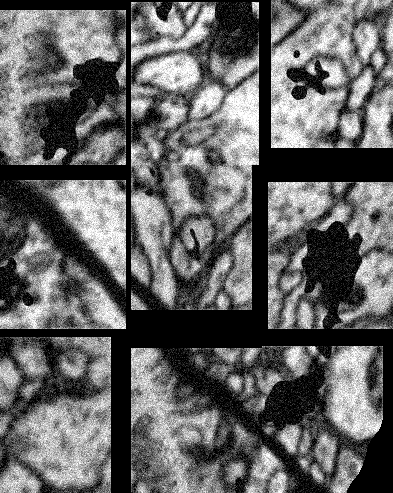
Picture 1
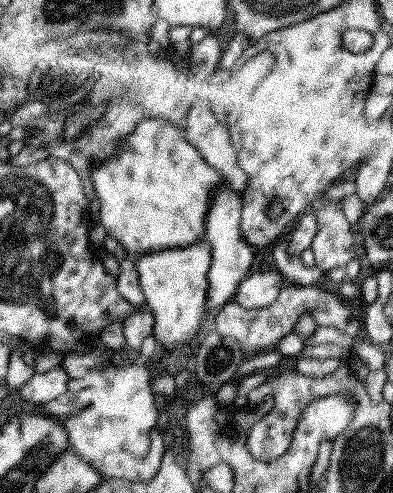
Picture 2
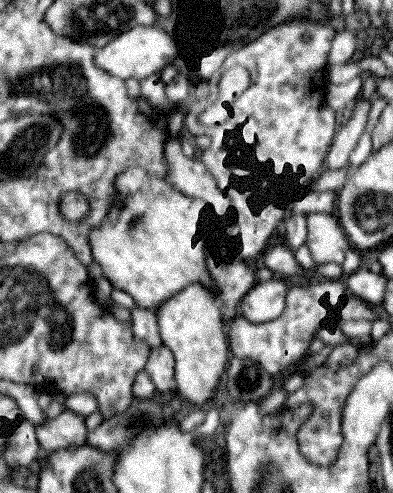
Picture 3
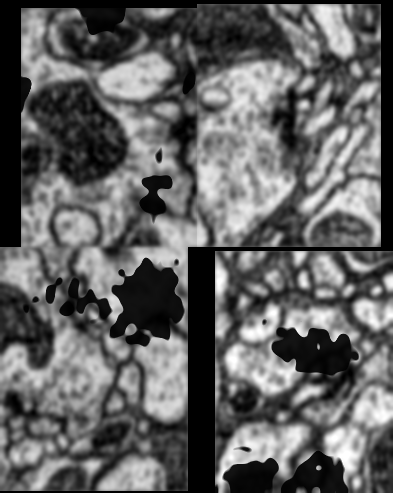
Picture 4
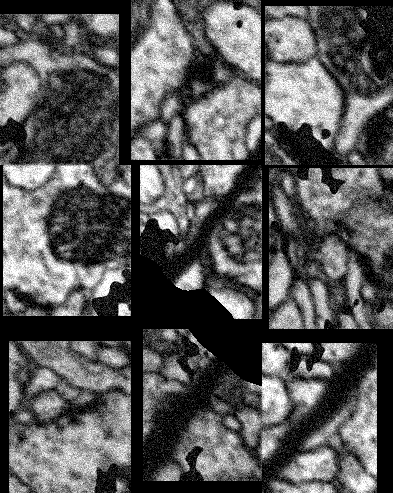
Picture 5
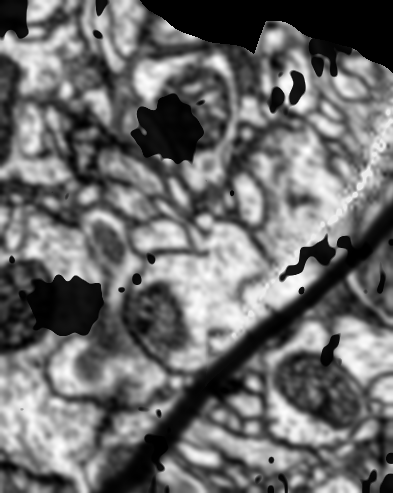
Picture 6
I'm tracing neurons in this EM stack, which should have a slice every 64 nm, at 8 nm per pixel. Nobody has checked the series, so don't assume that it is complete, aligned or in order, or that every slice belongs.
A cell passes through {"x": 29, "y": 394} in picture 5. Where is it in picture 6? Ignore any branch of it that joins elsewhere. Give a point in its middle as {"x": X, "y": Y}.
{"x": 253, "y": 426}

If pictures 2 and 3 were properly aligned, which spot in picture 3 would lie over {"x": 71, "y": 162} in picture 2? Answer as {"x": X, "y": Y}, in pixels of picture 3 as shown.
{"x": 51, "y": 236}

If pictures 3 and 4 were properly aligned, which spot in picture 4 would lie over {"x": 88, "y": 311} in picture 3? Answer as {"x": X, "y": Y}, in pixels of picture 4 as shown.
{"x": 64, "y": 331}

